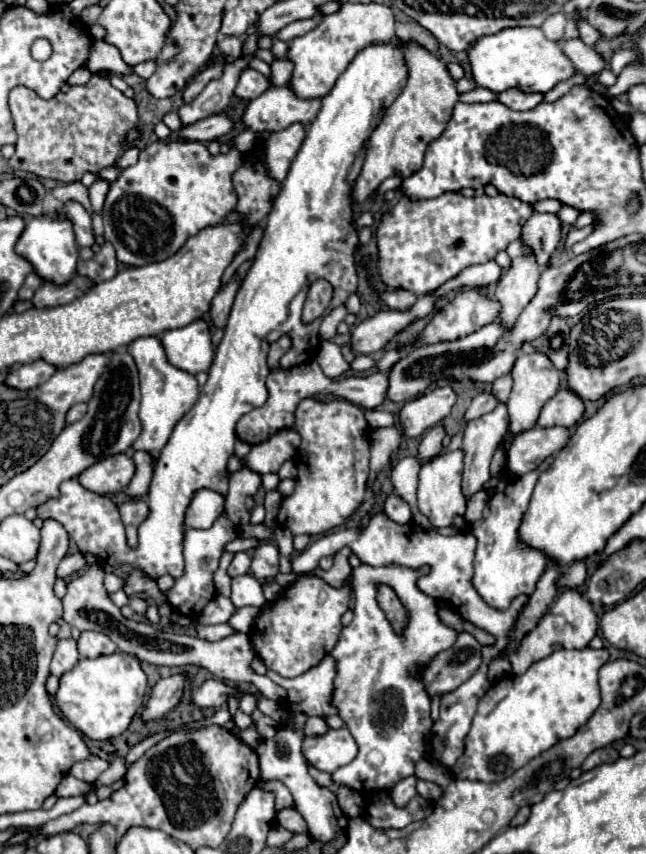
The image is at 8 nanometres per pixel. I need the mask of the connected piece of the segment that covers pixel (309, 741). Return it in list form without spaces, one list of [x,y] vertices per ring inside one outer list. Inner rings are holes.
[[[346,728],[328,730],[324,736],[306,738],[302,748],[306,762],[322,772],[334,772],[336,768],[352,762],[358,752],[356,740]]]

